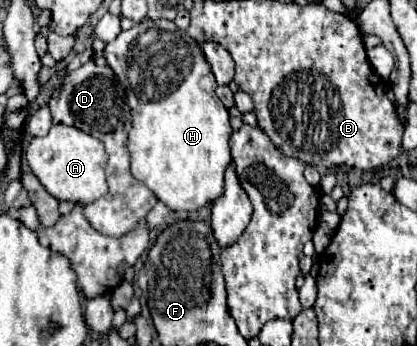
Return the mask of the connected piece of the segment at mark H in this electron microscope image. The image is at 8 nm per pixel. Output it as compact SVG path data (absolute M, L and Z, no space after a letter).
M139 21L103 49L127 93L133 127L129 131L131 173L173 211L197 211L223 193L223 173L231 163L229 111L217 101L217 81L197 41L171 21Z

